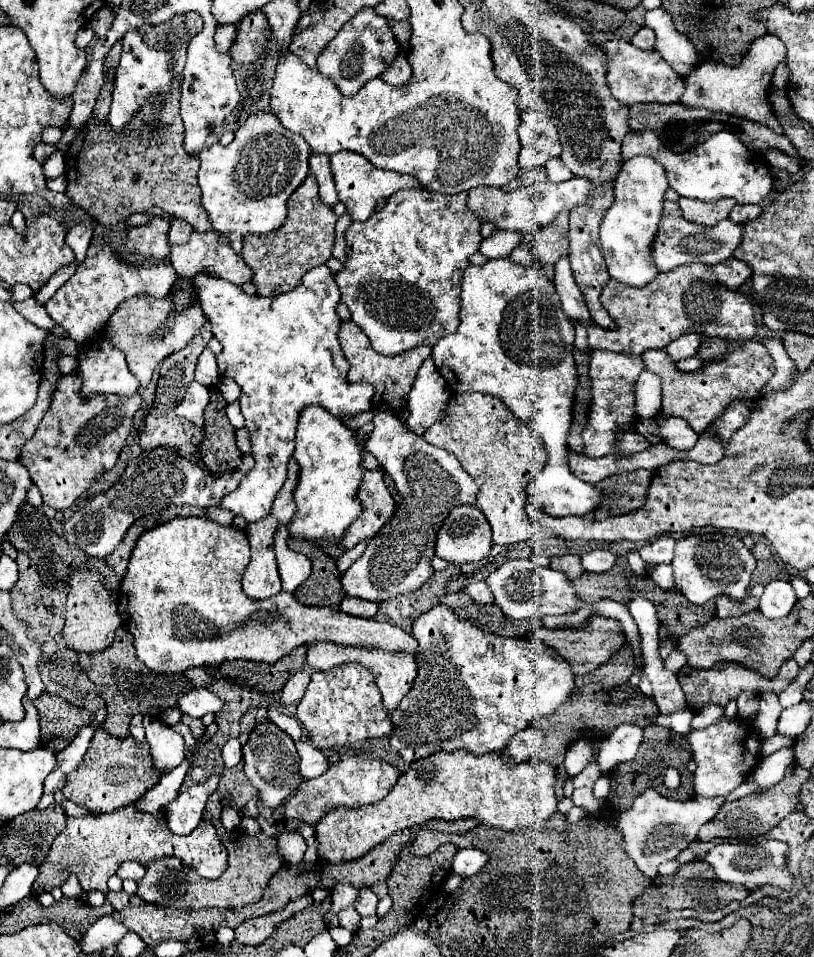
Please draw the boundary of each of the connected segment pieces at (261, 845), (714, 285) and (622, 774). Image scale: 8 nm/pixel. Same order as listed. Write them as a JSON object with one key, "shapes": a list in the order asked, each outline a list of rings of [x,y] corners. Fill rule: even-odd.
{"shapes":[[[[213,792],[207,800],[203,818],[209,820],[217,828],[217,836],[229,852],[229,866],[217,880],[207,880],[199,876],[191,866],[183,864],[179,858],[161,858],[147,866],[145,876],[137,882],[139,890],[137,896],[145,902],[159,902],[161,906],[171,908],[187,908],[187,910],[203,910],[203,908],[219,908],[219,910],[235,910],[243,908],[245,904],[257,902],[263,894],[269,878],[283,866],[281,856],[277,854],[277,842],[271,836],[259,834],[249,838],[243,830],[235,828],[227,832],[221,824],[221,794]],[[281,862],[281,864],[279,864]]],[[[691,264],[691,266],[677,266],[675,270],[661,272],[651,284],[645,288],[631,288],[625,284],[619,284],[617,280],[609,280],[607,288],[601,294],[603,308],[611,314],[611,318],[617,322],[617,330],[603,330],[601,326],[587,328],[589,334],[589,348],[599,350],[613,350],[619,354],[643,354],[643,350],[649,348],[665,348],[669,342],[679,338],[687,332],[699,332],[703,336],[719,336],[725,340],[745,340],[753,338],[755,322],[753,322],[753,306],[751,300],[745,294],[739,294],[735,290],[727,290],[717,282],[717,278],[709,272],[703,264]]],[[[651,726],[649,730],[645,730],[645,736],[643,736],[643,742],[641,742],[641,748],[639,748],[637,756],[631,762],[623,762],[623,764],[619,764],[619,766],[615,766],[611,770],[611,774],[609,774],[611,790],[609,790],[609,796],[607,796],[607,806],[613,812],[623,812],[623,810],[627,810],[631,806],[631,802],[645,788],[655,788],[657,792],[665,794],[671,800],[689,800],[689,798],[693,798],[695,796],[695,792],[693,792],[693,776],[687,770],[687,762],[691,760],[691,750],[689,750],[689,744],[687,744],[685,738],[687,736],[675,738],[675,734],[669,728],[661,728],[661,726]],[[671,766],[677,768],[679,774],[681,774],[681,786],[677,790],[669,790],[663,784],[665,770],[671,768]]]]}

